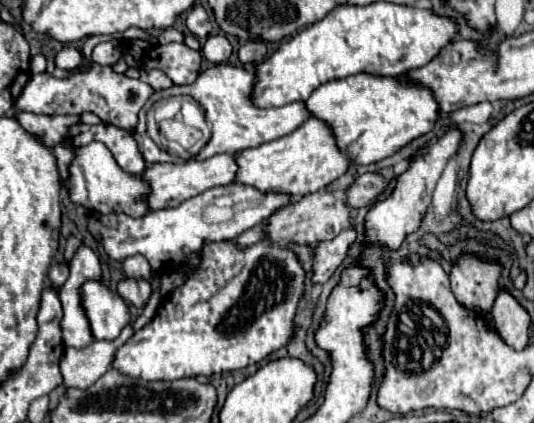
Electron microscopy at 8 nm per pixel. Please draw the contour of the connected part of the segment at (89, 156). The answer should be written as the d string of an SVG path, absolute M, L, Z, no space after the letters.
M91 142L89 146L77 148L77 158L71 164L69 176L69 196L75 204L83 204L89 210L99 214L127 214L133 218L141 218L149 212L149 194L151 186L141 176L125 172L117 166L113 154L101 142Z

